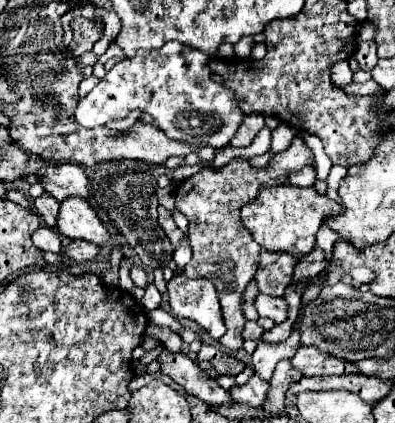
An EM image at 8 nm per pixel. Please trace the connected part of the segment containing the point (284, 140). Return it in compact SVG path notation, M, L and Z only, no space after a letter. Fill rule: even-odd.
M280 124L274 132L272 132L272 144L270 144L270 152L282 152L282 150L286 150L288 146L290 146L290 142L292 142L292 138L296 136L296 130L294 128L290 128L290 126L286 126L286 124Z

